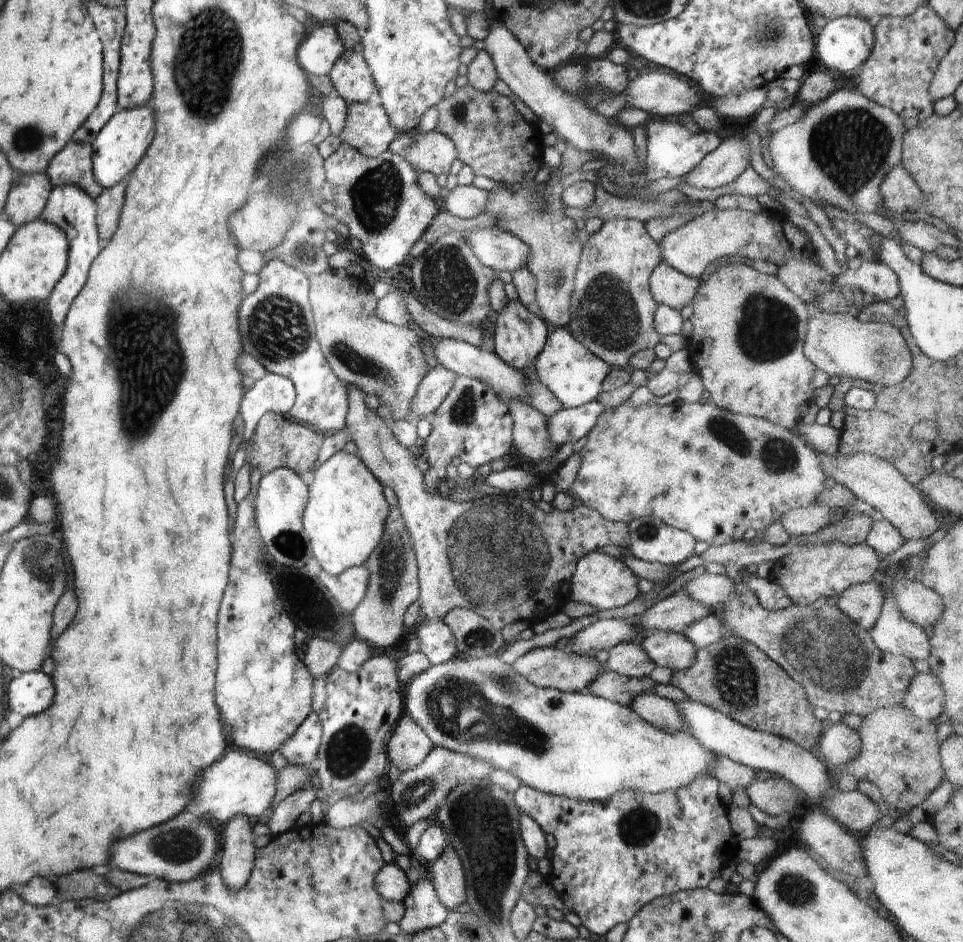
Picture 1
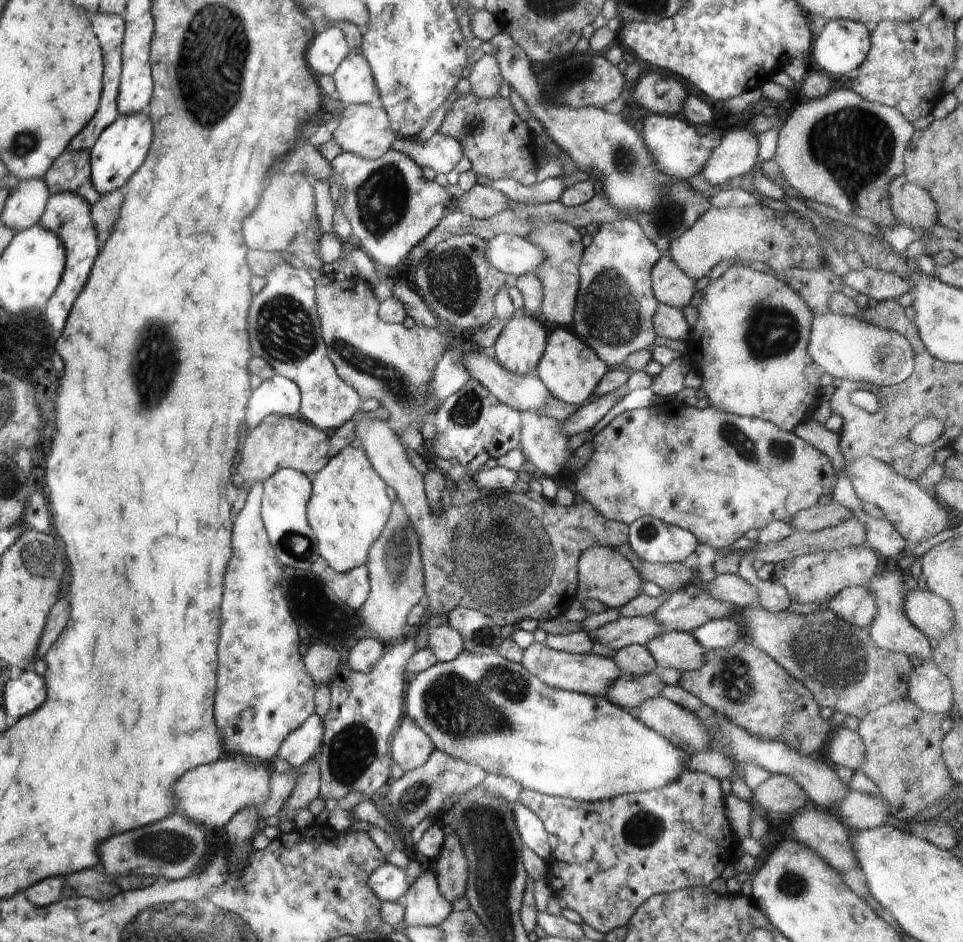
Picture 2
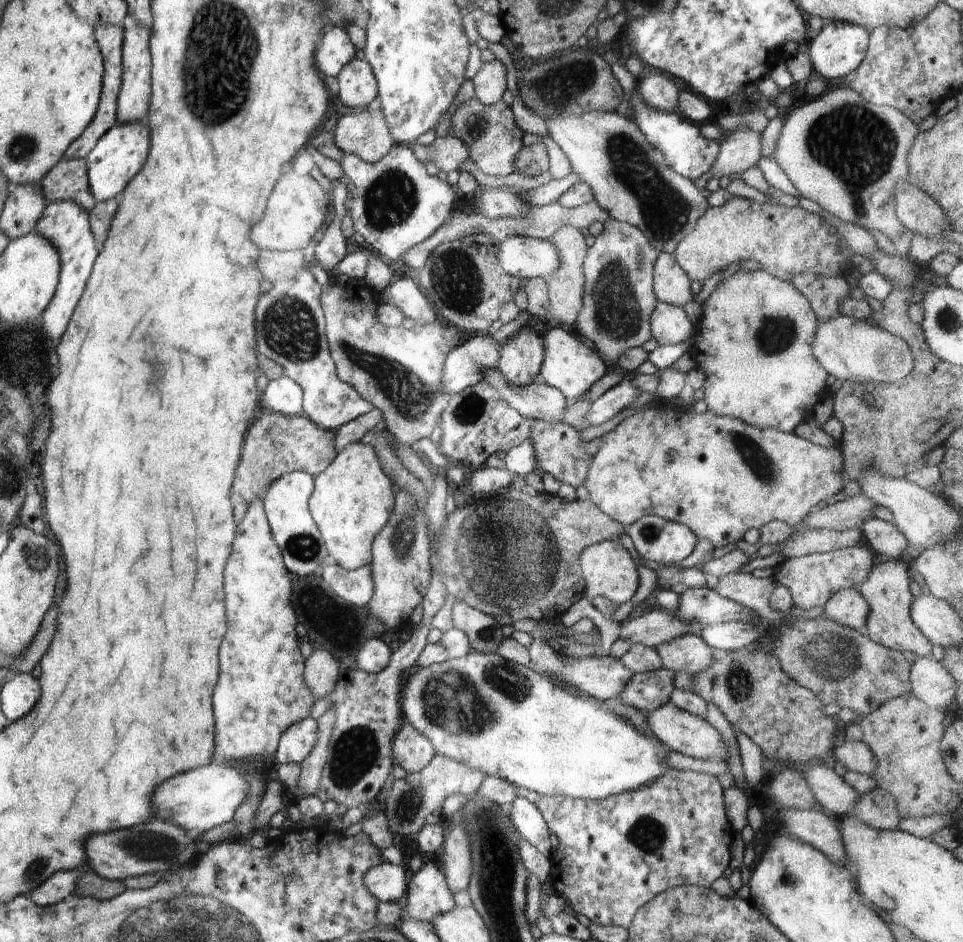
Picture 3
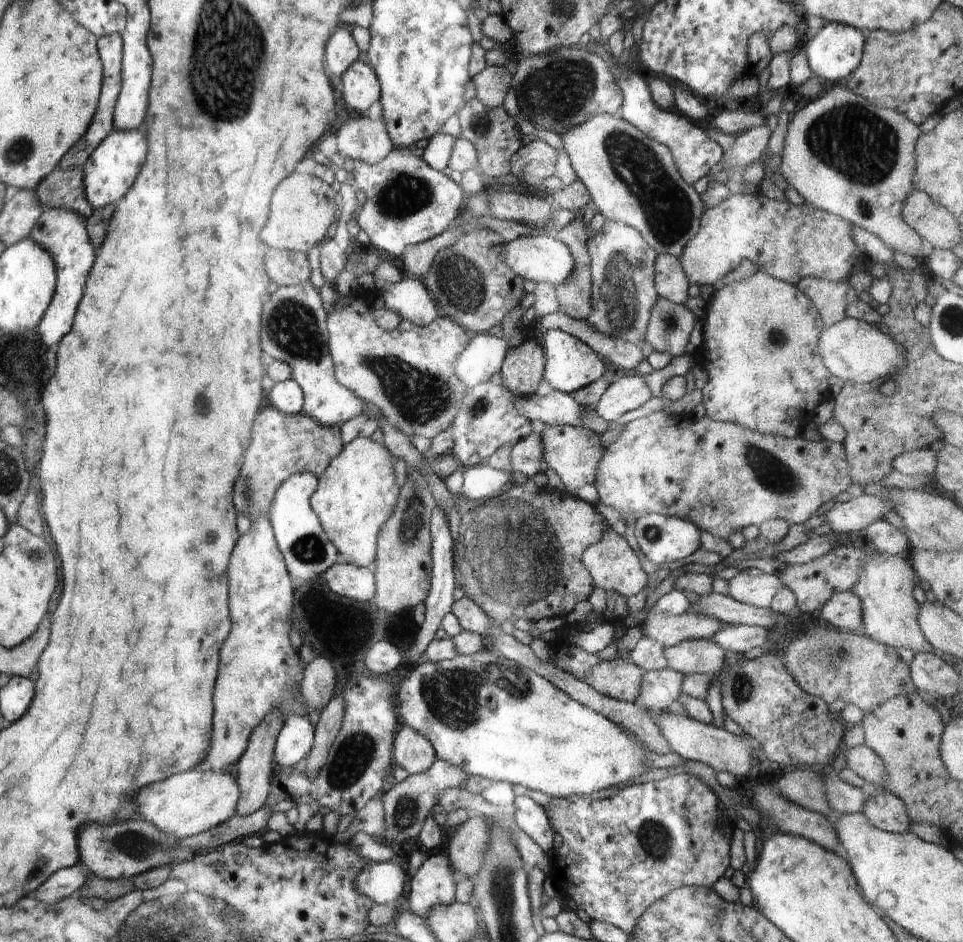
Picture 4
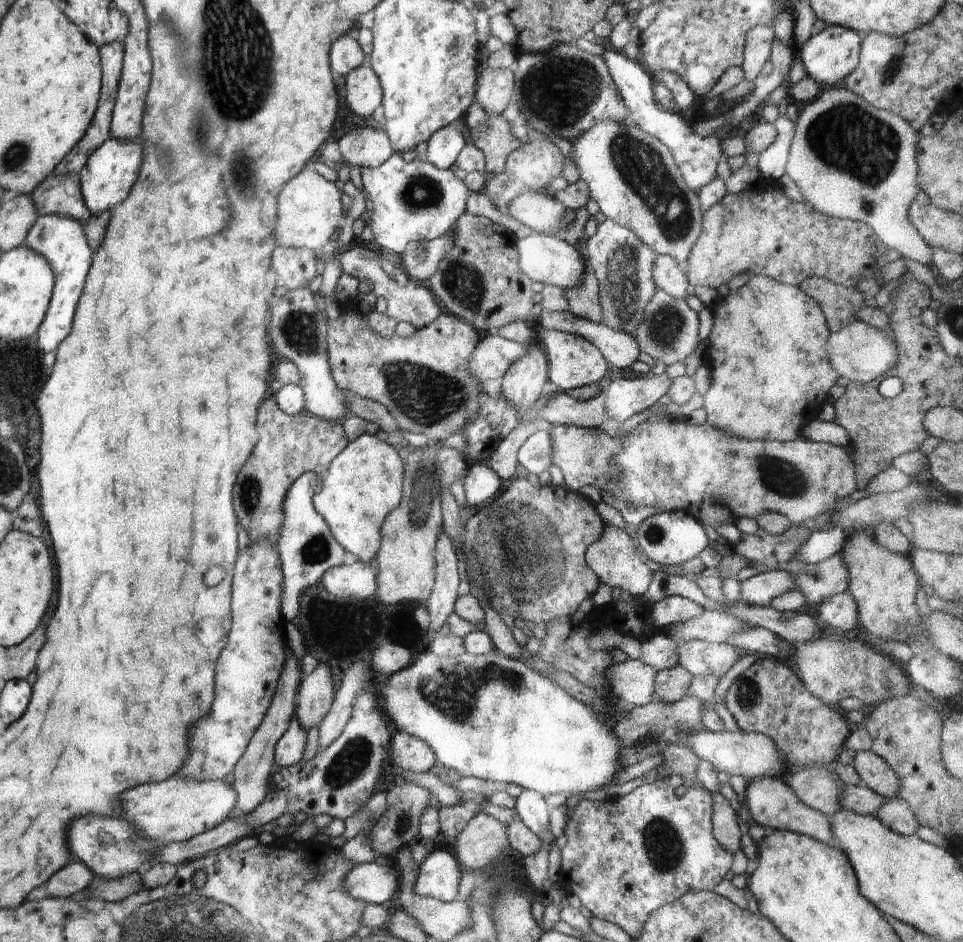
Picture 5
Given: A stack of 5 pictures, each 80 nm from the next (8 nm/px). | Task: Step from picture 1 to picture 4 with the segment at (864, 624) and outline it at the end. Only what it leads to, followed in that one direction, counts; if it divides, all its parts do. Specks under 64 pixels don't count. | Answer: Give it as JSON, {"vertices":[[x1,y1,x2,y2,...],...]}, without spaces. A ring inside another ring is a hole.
{"vertices":[[854,590,835,593,820,609,821,618,838,629,865,635,862,600]]}

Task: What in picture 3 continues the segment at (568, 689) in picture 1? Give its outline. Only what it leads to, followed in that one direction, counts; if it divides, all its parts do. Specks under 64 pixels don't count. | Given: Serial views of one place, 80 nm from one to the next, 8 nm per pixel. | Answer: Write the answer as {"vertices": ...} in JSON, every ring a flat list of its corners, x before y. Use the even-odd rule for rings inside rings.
{"vertices":[[534,639,532,645,527,649,530,656,530,667,543,676,550,676,564,687,571,687,578,693,605,701,610,698,618,698,624,692,626,684,630,682,633,673,622,666,620,660,612,656,584,656,575,658,571,655,556,653,546,641]]}

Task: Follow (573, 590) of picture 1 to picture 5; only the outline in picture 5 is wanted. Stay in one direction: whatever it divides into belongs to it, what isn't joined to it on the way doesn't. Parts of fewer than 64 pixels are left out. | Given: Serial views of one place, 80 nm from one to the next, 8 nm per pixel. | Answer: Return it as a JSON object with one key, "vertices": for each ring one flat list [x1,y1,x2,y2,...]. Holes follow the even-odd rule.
{"vertices":[[605,526,601,538,588,546,585,560,590,570,598,576,600,583,628,591,634,597,642,597,652,582,653,571,640,560,632,538,626,531,614,526]]}

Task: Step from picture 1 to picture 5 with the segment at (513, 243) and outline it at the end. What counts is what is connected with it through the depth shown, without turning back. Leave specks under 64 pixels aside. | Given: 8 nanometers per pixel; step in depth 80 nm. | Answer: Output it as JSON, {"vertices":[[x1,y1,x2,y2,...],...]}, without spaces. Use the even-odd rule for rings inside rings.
{"vertices":[[532,233,526,238,514,238,518,268,530,278,536,285,553,285,564,291,580,286,584,276,584,253,578,252,574,246,562,239,545,236,541,233]]}

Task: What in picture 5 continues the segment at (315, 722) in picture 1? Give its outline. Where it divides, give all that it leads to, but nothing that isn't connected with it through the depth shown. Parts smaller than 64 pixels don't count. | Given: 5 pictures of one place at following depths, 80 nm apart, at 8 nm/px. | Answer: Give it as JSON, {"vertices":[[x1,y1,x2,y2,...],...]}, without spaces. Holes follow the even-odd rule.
{"vertices":[[292,714,286,732,275,746,275,767,285,768,303,761,308,731,298,722,296,714]]}

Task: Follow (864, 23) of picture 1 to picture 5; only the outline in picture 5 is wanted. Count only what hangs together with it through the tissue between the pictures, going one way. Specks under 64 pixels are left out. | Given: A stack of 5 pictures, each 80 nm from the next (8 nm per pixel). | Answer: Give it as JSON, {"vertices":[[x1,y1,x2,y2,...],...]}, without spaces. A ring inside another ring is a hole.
{"vertices":[[828,25,822,32,812,36,798,51,797,56,804,62,807,76,812,76,825,88,842,82,855,68,859,61,861,34,855,30,838,25]]}

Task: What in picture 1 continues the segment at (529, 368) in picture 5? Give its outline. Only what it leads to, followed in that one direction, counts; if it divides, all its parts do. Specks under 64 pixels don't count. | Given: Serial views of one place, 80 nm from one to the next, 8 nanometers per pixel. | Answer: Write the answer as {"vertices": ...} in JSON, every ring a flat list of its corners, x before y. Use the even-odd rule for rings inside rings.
{"vertices":[[519,300,510,301,503,309,502,313,498,313,498,319,491,326,492,329,492,352,495,353,506,364,514,366,517,370,531,368,534,365,536,356,542,352,544,344,548,339,548,330,545,321,532,314,532,308,522,305]]}

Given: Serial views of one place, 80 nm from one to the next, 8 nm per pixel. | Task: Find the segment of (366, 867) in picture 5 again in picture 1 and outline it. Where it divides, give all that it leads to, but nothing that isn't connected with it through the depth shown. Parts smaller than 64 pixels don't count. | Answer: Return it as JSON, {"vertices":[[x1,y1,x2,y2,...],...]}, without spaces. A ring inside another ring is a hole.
{"vertices":[[388,863,376,874,374,888,385,901,400,903,410,894,407,874,395,863]]}

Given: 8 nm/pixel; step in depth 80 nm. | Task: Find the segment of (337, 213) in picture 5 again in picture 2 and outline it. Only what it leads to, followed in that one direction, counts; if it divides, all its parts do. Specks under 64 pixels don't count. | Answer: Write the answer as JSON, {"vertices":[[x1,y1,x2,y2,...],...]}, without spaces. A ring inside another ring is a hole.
{"vertices":[[302,172,276,174,268,188,264,190,262,202,252,218,246,218,242,224,244,240,248,248,258,248,266,252,282,252,294,240,298,232,304,232,306,226,317,218,313,194,313,182]]}

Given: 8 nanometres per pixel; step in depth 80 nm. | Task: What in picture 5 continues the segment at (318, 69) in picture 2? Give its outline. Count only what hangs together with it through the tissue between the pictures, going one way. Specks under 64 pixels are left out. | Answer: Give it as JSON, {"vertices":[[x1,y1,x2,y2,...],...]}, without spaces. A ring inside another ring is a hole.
{"vertices":[[342,36,340,40,336,40,332,44,329,60,334,75,343,77,346,77,346,74,352,72,354,68,367,63,367,58,360,49,357,40,352,40,348,36]]}

